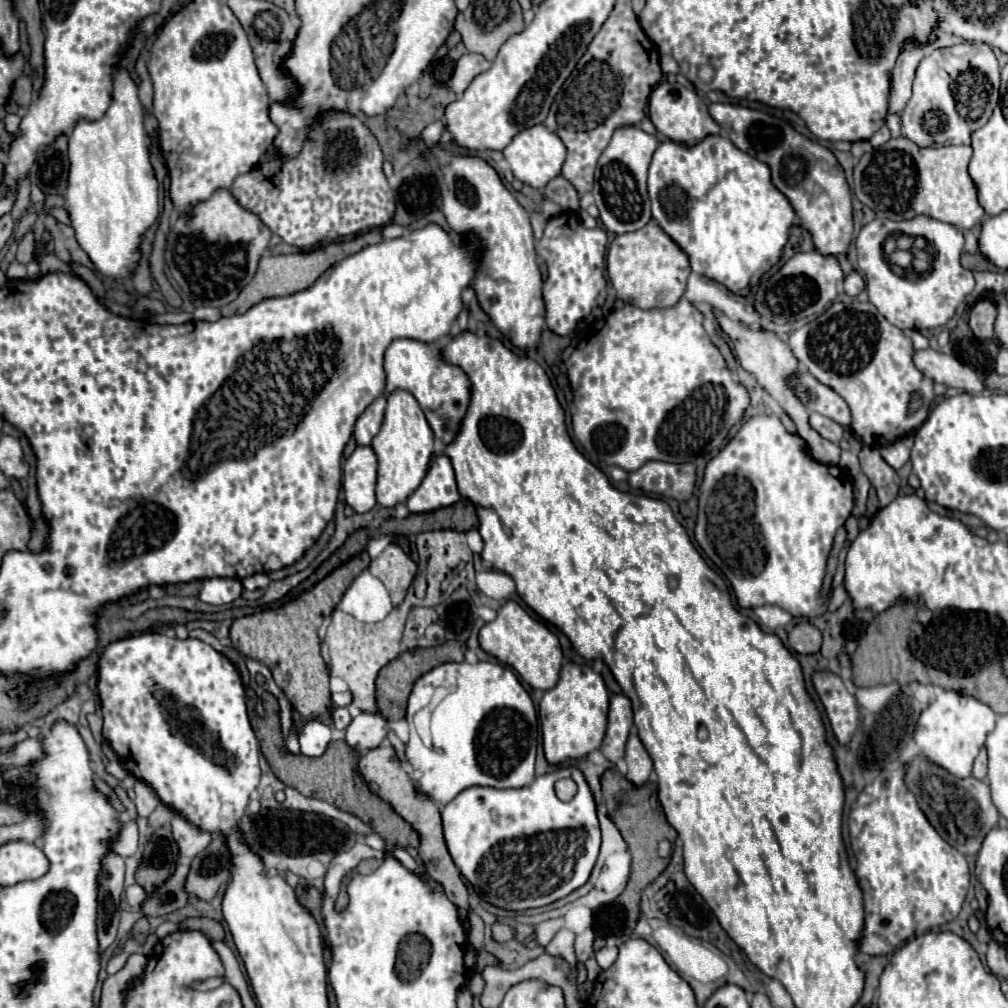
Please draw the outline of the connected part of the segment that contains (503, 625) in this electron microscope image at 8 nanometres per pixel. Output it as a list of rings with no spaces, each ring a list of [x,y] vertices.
[[[507,600],[499,608],[497,618],[487,622],[481,628],[479,644],[487,654],[495,656],[499,662],[509,664],[520,679],[529,684],[531,688],[549,690],[557,684],[559,670],[561,670],[561,660],[563,660],[561,644],[559,644],[557,636],[541,620],[533,618],[515,600]]]

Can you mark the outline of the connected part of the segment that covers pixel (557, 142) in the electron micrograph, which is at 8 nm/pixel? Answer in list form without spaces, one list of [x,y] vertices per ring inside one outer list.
[[[539,124],[539,126],[527,128],[521,134],[517,134],[517,138],[513,138],[513,142],[503,150],[503,156],[511,164],[513,176],[517,180],[521,180],[523,184],[527,184],[531,188],[545,188],[545,184],[549,180],[553,180],[561,174],[563,162],[567,158],[567,148],[561,142],[561,138],[557,138],[557,134],[553,134],[543,124]]]

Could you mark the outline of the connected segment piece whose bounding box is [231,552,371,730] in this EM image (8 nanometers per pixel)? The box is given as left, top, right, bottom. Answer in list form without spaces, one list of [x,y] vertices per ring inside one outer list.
[[[361,552],[361,556],[353,556],[349,562],[333,570],[327,578],[315,584],[307,594],[287,602],[277,610],[263,610],[245,618],[239,618],[231,626],[231,642],[239,644],[239,650],[247,658],[257,658],[267,664],[273,672],[273,678],[279,688],[287,694],[293,704],[293,726],[301,730],[301,726],[309,720],[315,720],[317,714],[329,712],[333,708],[331,690],[329,690],[329,668],[319,652],[319,626],[323,616],[329,616],[335,606],[341,602],[349,584],[369,568],[369,554]]]

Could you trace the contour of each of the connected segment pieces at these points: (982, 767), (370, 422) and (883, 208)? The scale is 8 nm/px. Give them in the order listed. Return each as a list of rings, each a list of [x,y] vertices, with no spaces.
[[[985,748],[979,752],[979,756],[975,758],[975,766],[973,766],[973,776],[977,780],[985,780],[987,778],[987,752]]]
[[[379,396],[357,420],[353,438],[357,440],[359,446],[369,446],[371,440],[377,436],[377,432],[383,426],[385,418],[385,396]]]
[[[899,136],[881,148],[863,154],[855,166],[855,196],[869,206],[877,218],[913,220],[915,216],[931,216],[947,222],[957,230],[979,228],[985,210],[977,202],[977,186],[967,172],[973,156],[971,146],[919,148]]]

